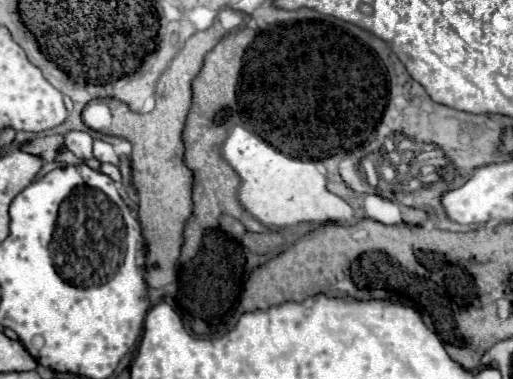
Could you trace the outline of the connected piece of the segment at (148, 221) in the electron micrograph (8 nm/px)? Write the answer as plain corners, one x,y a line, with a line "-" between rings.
216,20
208,30
196,32
188,38
184,48
172,60
166,76
166,86
156,96
156,108
148,114
132,112
124,102
106,100
112,112
112,124
104,134
114,134
132,144
130,168
132,186
138,192
138,222
146,240
146,274
144,280
150,288
162,288
176,280
176,260
182,248
184,222
192,212
192,172
184,164
184,142
182,130
184,120
192,104
190,84
204,64
206,52
210,52
226,30

